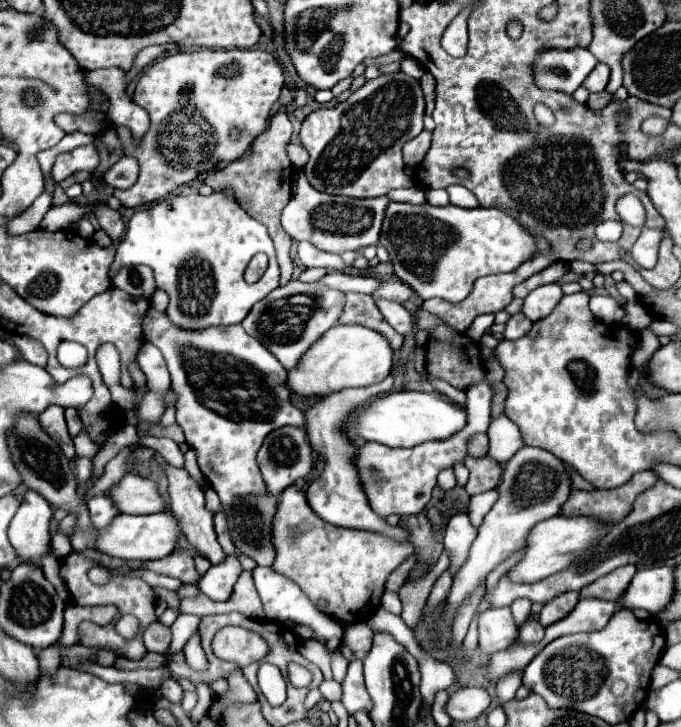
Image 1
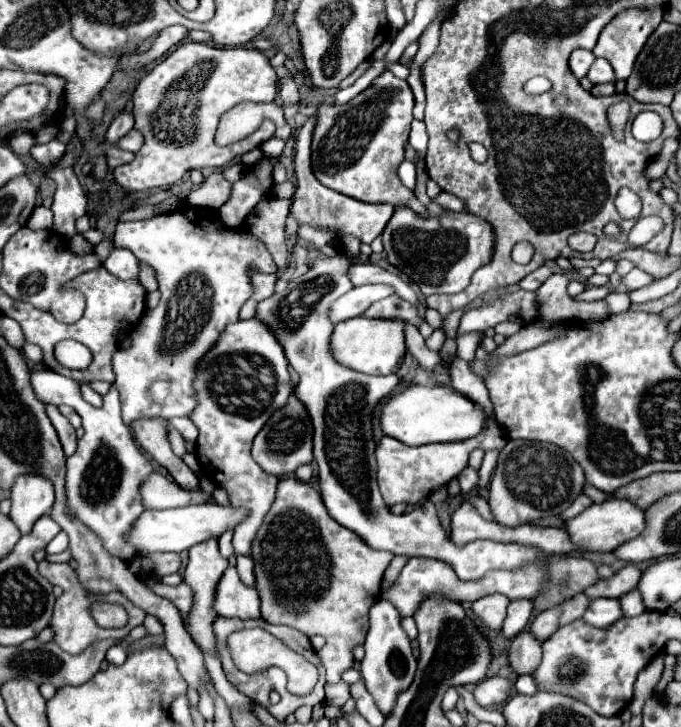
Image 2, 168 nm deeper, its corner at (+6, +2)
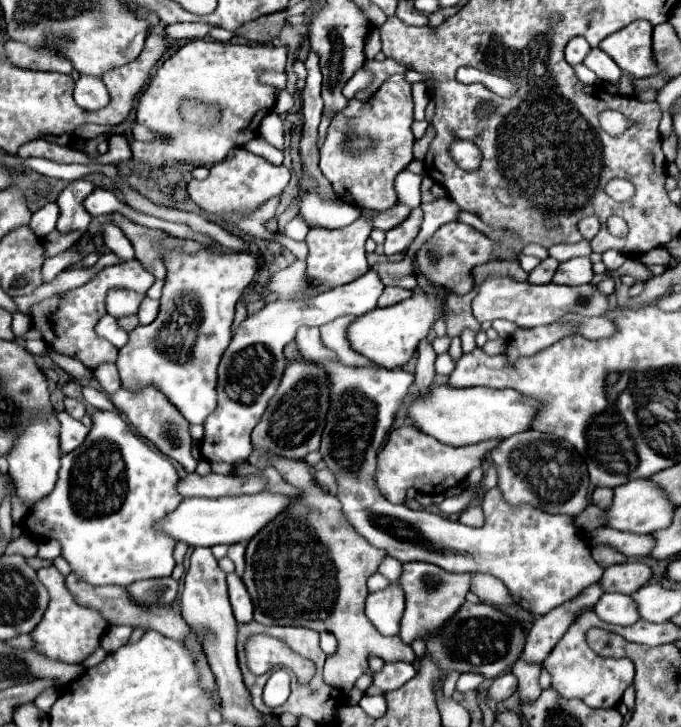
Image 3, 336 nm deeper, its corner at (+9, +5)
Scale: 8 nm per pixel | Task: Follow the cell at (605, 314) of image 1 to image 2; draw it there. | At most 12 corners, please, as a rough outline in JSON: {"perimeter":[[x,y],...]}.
{"perimeter":[[613,291],[605,301],[613,315],[627,311],[631,305],[627,293]]}

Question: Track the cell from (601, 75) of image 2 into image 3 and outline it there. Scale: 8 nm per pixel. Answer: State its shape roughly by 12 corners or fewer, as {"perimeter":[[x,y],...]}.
{"perimeter":[[600,48],[584,60],[602,82],[618,82],[622,70]]}

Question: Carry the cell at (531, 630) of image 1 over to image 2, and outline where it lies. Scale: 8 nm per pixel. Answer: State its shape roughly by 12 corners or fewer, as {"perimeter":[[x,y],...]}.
{"perimeter":[[529,631],[509,645],[515,675],[533,675],[541,665],[541,643]]}

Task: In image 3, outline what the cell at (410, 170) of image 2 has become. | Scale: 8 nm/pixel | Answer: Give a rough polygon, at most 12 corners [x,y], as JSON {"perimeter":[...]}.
{"perimeter":[[402,170],[394,180],[398,204],[420,206],[422,176]]}

